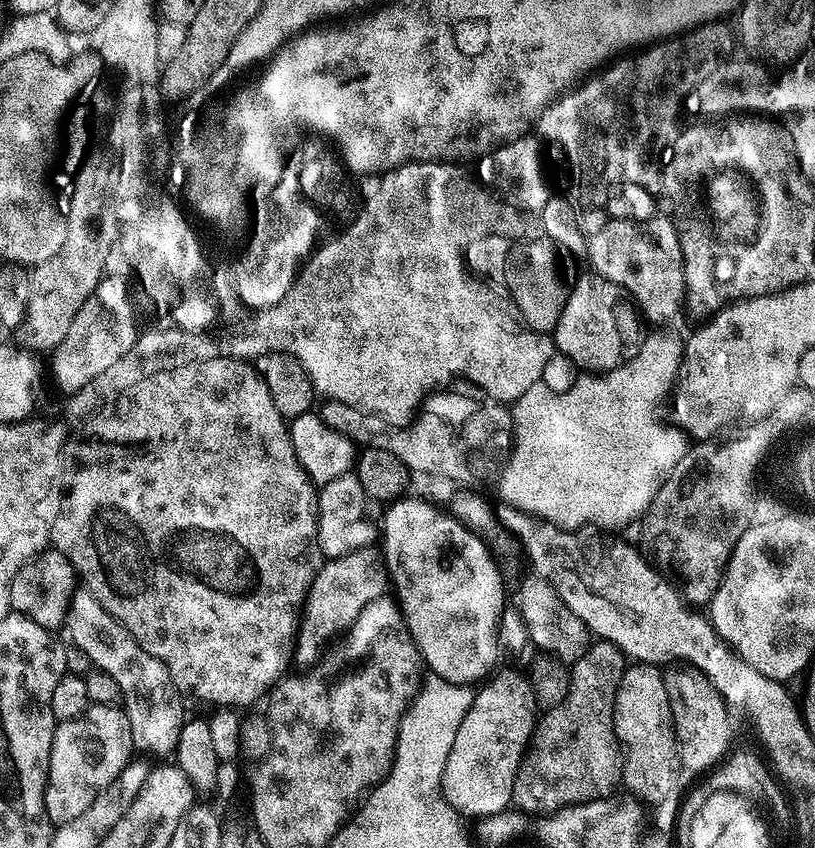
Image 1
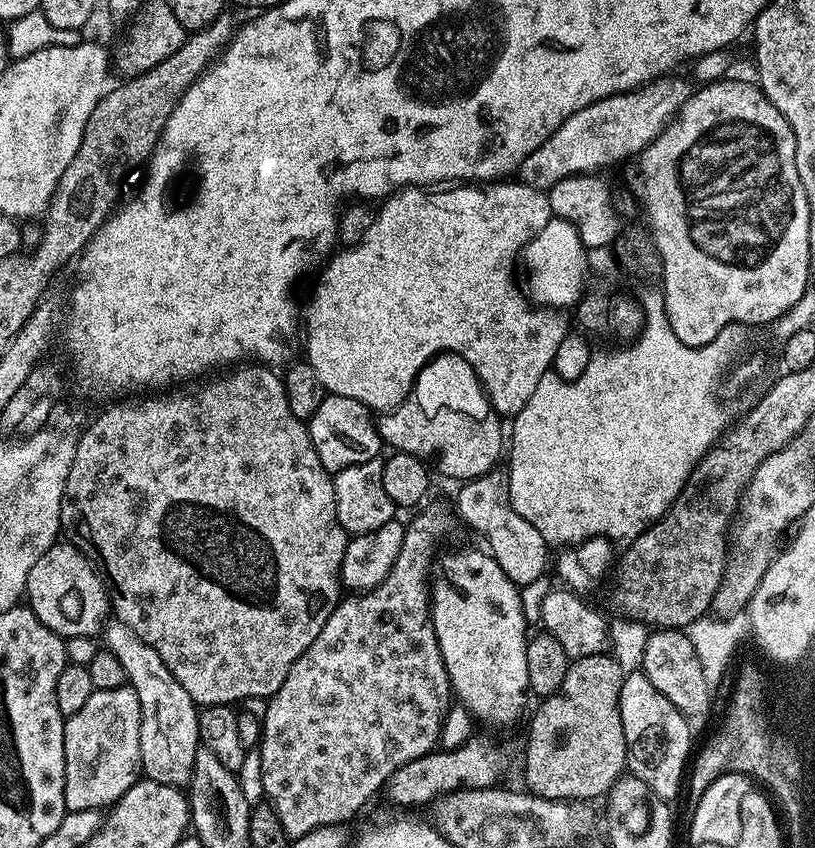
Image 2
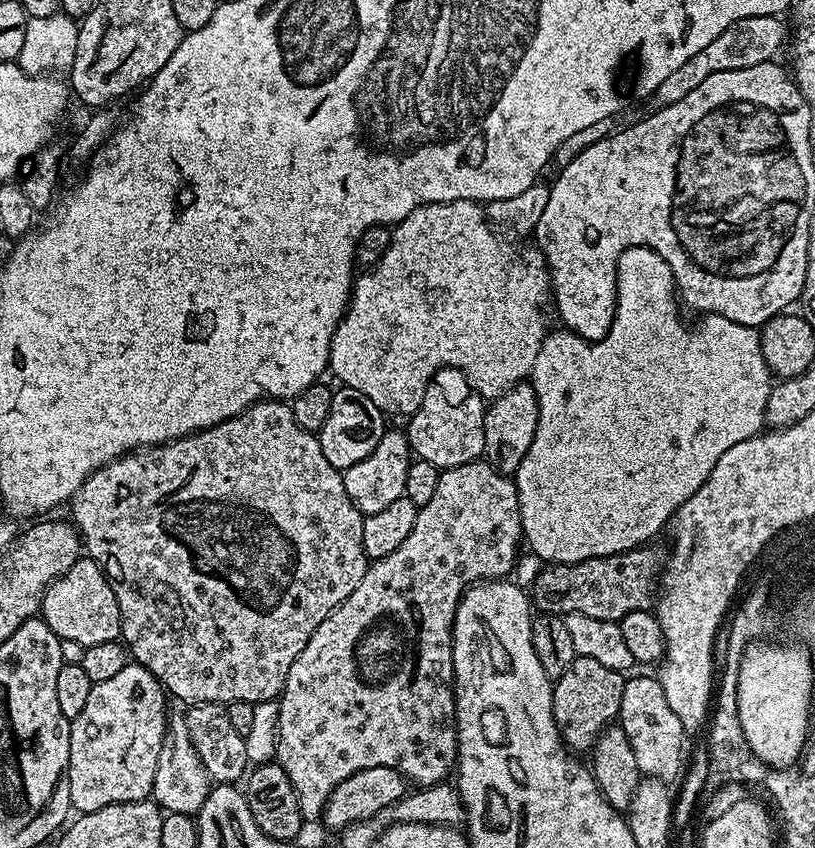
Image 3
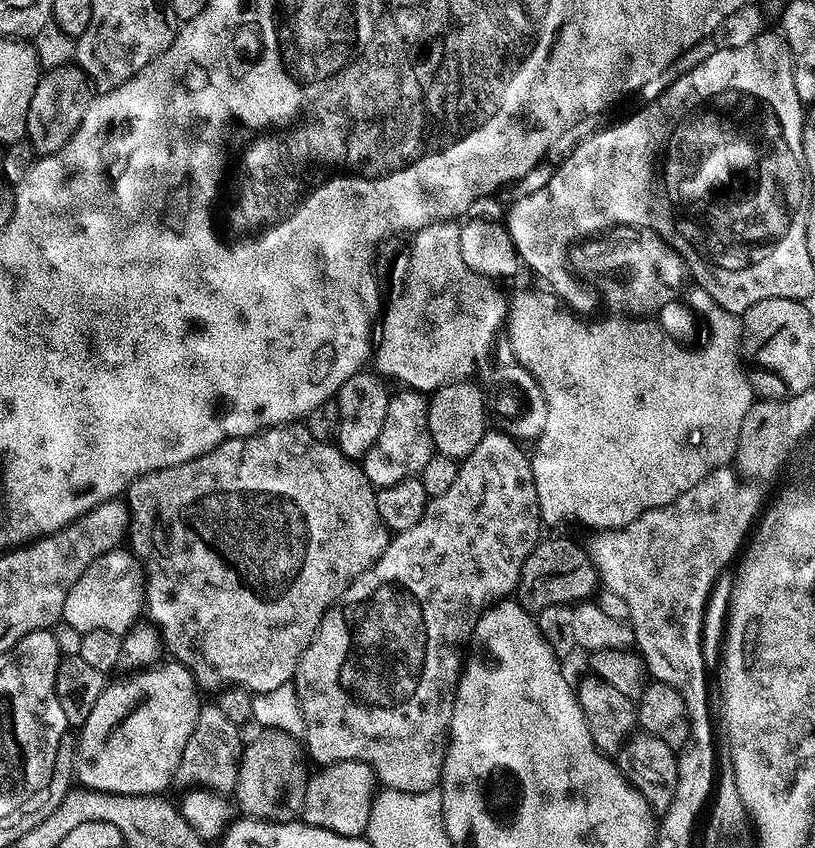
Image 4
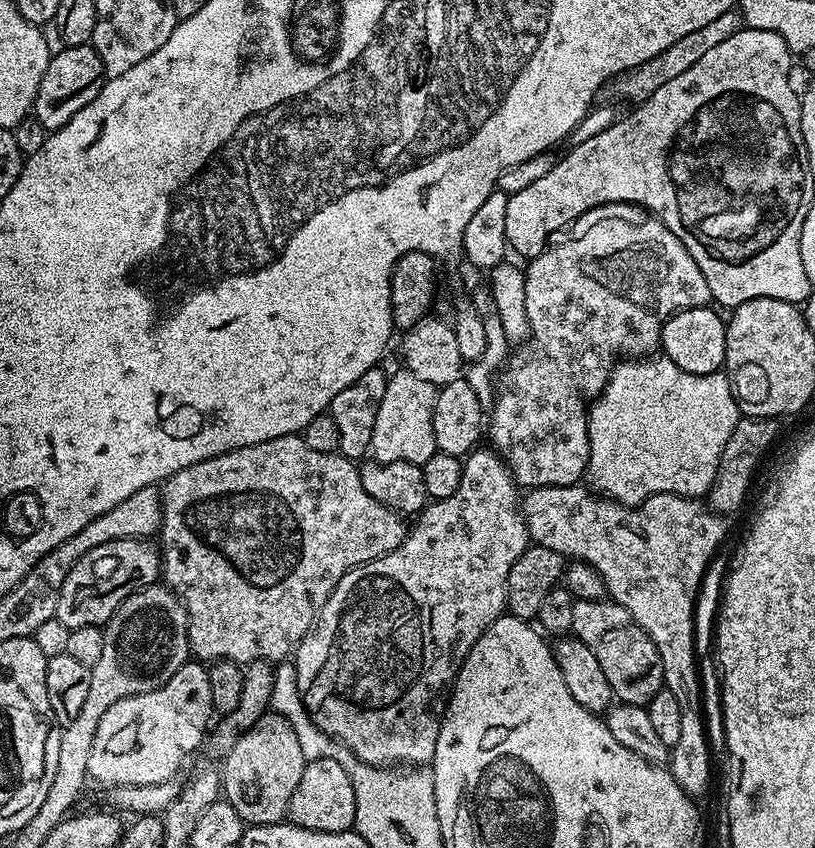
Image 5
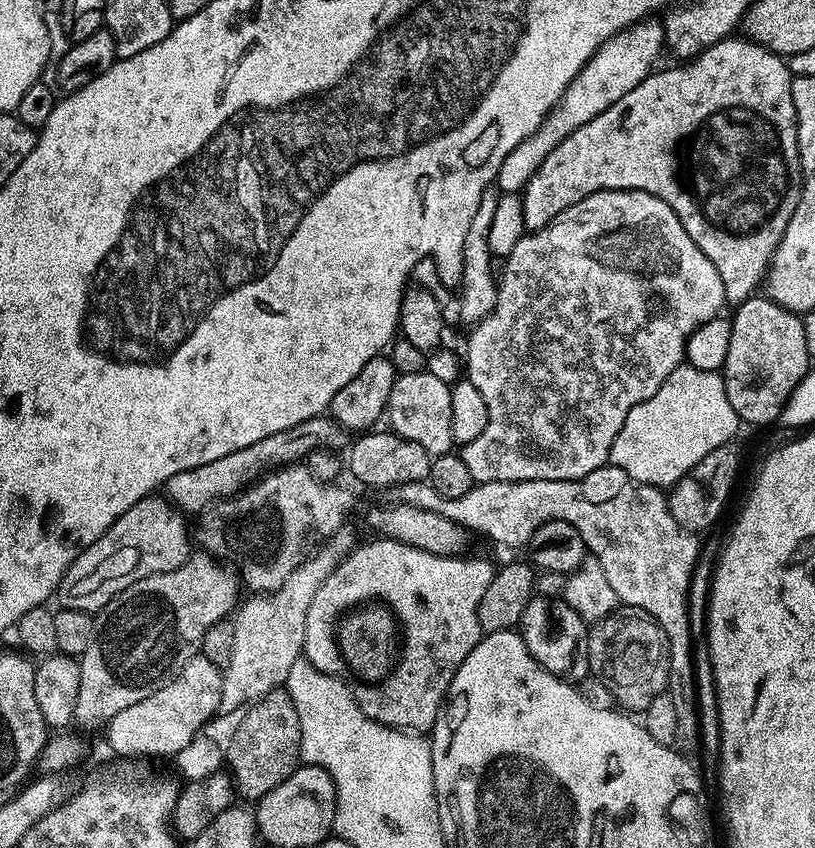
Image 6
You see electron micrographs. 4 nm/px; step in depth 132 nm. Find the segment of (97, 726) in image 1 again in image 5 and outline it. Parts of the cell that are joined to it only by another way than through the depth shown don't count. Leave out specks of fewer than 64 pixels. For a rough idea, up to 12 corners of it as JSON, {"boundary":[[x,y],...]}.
{"boundary":[[208,668],[100,716],[88,774],[171,781],[213,719]]}

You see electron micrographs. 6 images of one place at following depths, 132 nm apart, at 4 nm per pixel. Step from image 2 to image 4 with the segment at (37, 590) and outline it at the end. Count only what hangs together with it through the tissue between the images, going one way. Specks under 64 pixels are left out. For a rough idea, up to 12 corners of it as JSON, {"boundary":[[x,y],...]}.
{"boundary":[[127,551],[92,561],[64,595],[77,634],[129,629],[142,572]]}

